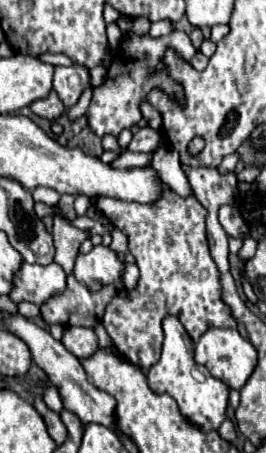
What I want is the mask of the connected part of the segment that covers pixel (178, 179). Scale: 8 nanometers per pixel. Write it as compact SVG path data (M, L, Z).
M162 145L156 155L154 155L154 161L152 161L152 167L156 167L156 171L160 173L162 181L172 189L176 191L180 197L190 197L194 195L194 189L192 185L188 183L182 167L180 167L180 159L178 159L178 153L174 151L172 145Z

